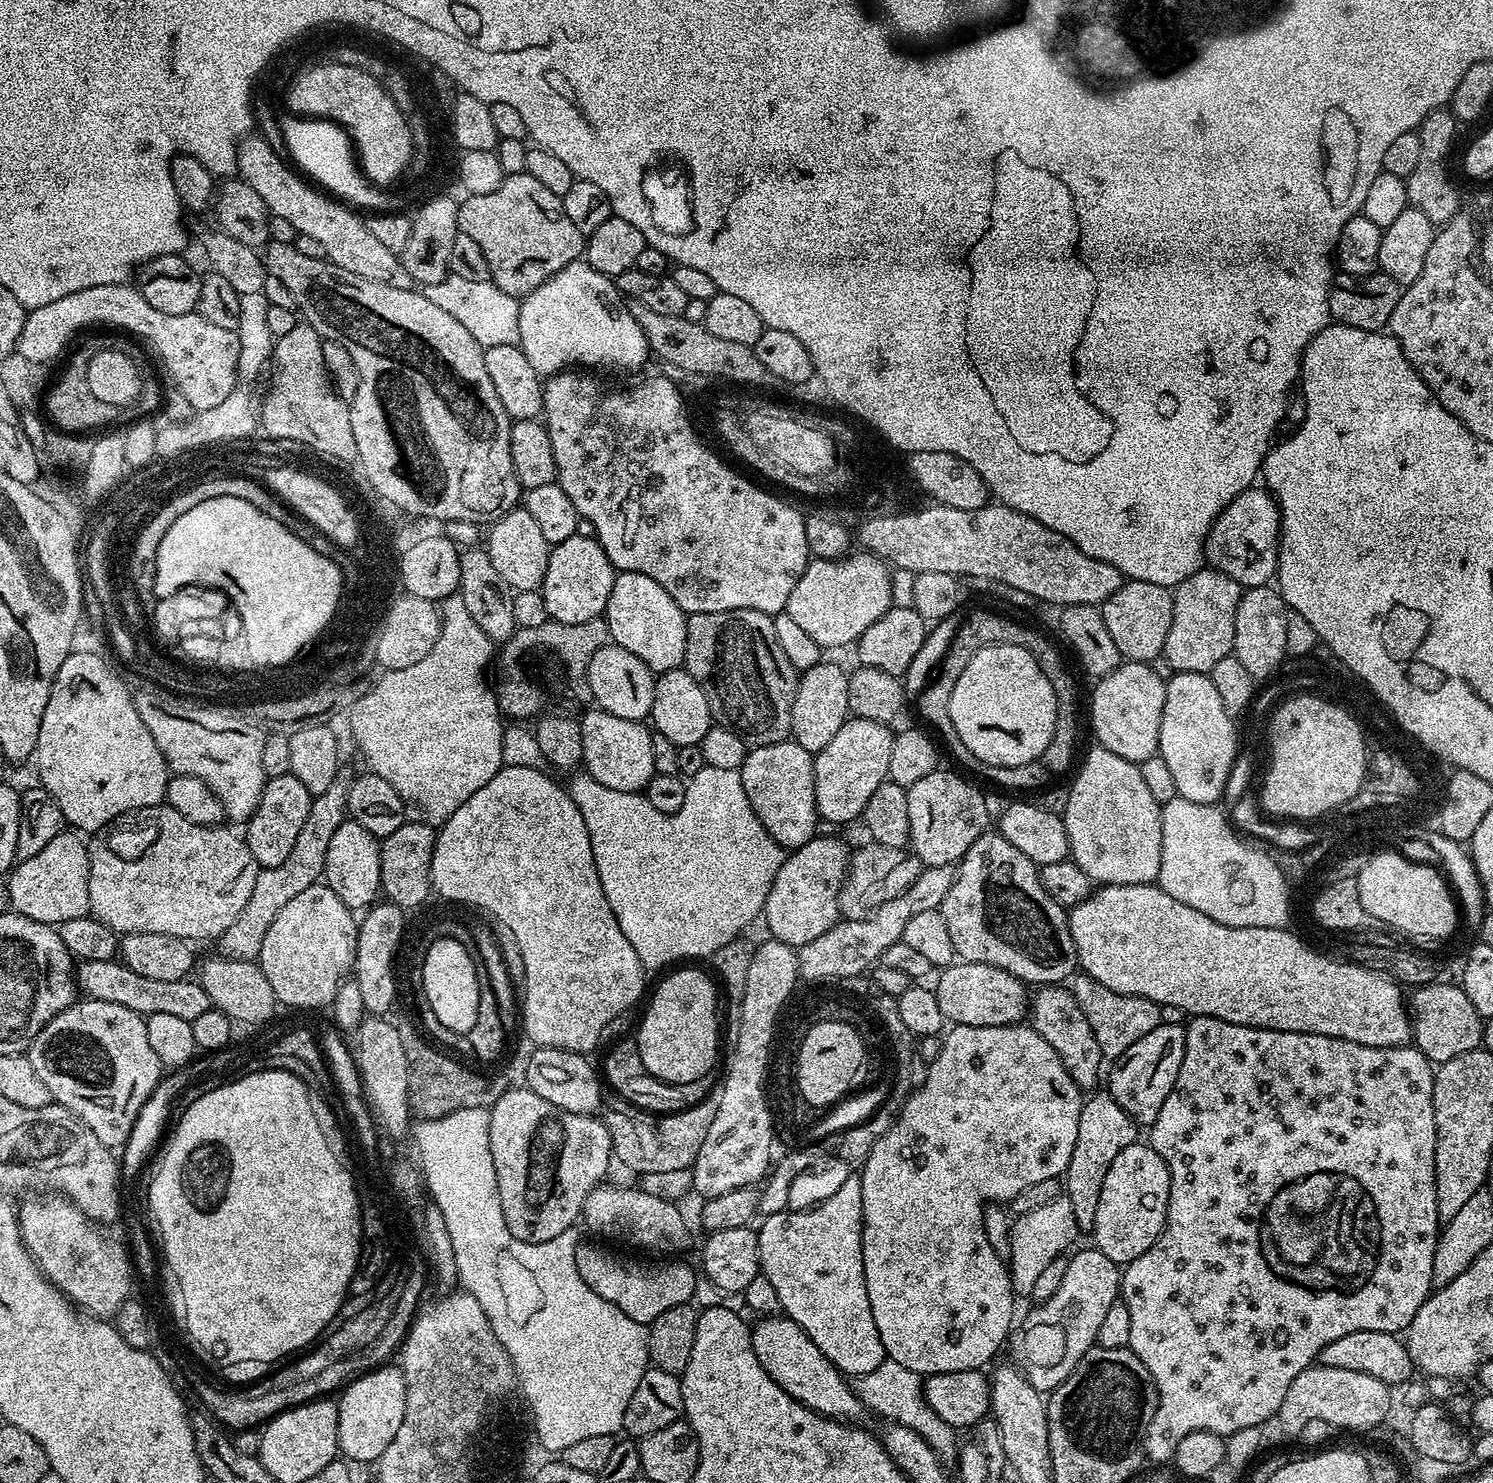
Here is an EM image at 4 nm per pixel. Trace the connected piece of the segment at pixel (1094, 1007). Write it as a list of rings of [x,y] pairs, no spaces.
[[[1083,974],[1071,977],[1070,987],[1074,994],[1074,1002],[1086,1014],[1086,1022],[1090,1022],[1090,1030],[1094,1030],[1094,1038],[1098,1038],[1098,1046],[1105,1058],[1115,1058],[1126,1054],[1138,1038],[1150,1034],[1162,1022],[1161,1005],[1150,1002],[1146,998],[1118,994],[1114,990],[1106,990],[1102,982],[1094,982],[1094,978]]]

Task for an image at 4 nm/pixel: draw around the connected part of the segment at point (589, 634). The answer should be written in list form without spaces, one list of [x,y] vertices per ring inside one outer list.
[[[604,618],[577,624],[548,620],[542,626],[517,627],[513,635],[499,645],[494,660],[496,705],[505,717],[512,716],[508,718],[516,722],[523,721],[523,716],[536,718],[547,713],[551,709],[548,707],[552,704],[552,696],[564,707],[561,709],[565,713],[575,713],[575,708],[583,709],[583,704],[592,700],[588,685],[590,658],[594,658],[596,651],[609,640],[608,622]]]

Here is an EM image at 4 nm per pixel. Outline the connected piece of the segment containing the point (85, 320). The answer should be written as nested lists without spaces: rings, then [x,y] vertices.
[[[128,282],[90,286],[90,290],[78,290],[74,294],[66,294],[66,298],[59,297],[58,302],[31,309],[20,341],[16,344],[16,352],[40,366],[48,366],[51,360],[69,351],[68,343],[83,328],[96,328],[99,324],[141,336],[160,355],[167,375],[175,380],[189,409],[200,412],[221,405],[236,386],[240,343],[233,329],[214,326],[214,322],[196,312],[162,314],[162,310],[154,310],[154,306],[146,302],[139,287]]]

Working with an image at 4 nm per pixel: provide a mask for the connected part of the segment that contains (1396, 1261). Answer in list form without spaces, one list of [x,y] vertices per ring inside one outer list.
[[[1192,1016],[1189,1024],[1184,1028],[1184,1057],[1182,1070],[1178,1070],[1178,1078],[1174,1082],[1174,1090],[1162,1102],[1162,1110],[1158,1110],[1158,1118],[1150,1125],[1150,1143],[1153,1150],[1166,1162],[1170,1174],[1170,1198],[1168,1199],[1168,1217],[1164,1223],[1164,1233],[1157,1238],[1154,1246],[1142,1254],[1142,1258],[1134,1258],[1122,1272],[1122,1302],[1130,1310],[1130,1342],[1128,1347],[1150,1370],[1156,1383],[1160,1397],[1158,1406],[1154,1410],[1154,1418],[1150,1418],[1148,1433],[1144,1435],[1144,1455],[1149,1461],[1153,1460],[1156,1466],[1164,1466],[1171,1461],[1178,1450],[1178,1442],[1186,1438],[1186,1434],[1195,1432],[1216,1432],[1220,1436],[1228,1437],[1238,1430],[1260,1428],[1268,1419],[1275,1417],[1282,1406],[1282,1398],[1286,1398],[1286,1390],[1302,1370],[1313,1367],[1320,1351],[1334,1338],[1343,1338],[1345,1334],[1354,1334],[1354,1330],[1378,1330],[1400,1334],[1408,1327],[1408,1323],[1418,1314],[1422,1302],[1426,1302],[1432,1295],[1432,1271],[1434,1270],[1434,1250],[1436,1237],[1441,1225],[1438,1218],[1438,1202],[1436,1201],[1436,1183],[1434,1182],[1434,1146],[1436,1145],[1436,1127],[1434,1126],[1434,1065],[1427,1060],[1415,1046],[1403,1048],[1375,1048],[1362,1046],[1358,1042],[1350,1042],[1342,1038],[1330,1038],[1318,1034],[1305,1032],[1279,1032],[1265,1028],[1251,1028],[1238,1026],[1234,1022],[1226,1022],[1222,1018],[1213,1016]]]

